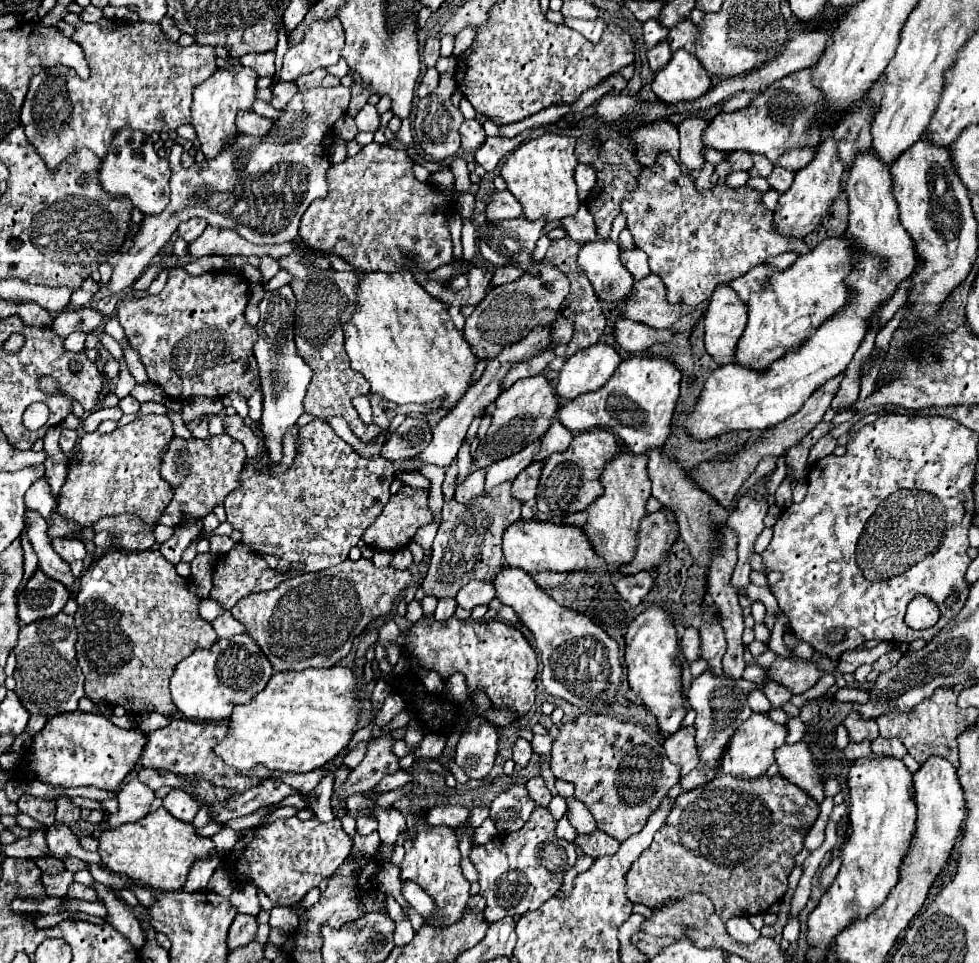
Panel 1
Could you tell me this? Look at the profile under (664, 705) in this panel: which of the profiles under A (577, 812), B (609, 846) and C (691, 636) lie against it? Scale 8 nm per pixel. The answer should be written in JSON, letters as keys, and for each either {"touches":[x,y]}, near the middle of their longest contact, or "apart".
{"A":"apart","B":"apart","C":{"touches":[679,647]}}

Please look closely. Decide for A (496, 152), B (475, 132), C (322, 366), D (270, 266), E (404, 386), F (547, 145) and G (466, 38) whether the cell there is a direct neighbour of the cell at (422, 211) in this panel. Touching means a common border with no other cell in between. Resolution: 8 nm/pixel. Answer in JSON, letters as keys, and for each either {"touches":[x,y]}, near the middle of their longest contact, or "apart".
{"A":"apart","B":"apart","C":{"touches":[305,242]},"D":"apart","E":{"touches":[388,271]},"F":"apart","G":"apart"}

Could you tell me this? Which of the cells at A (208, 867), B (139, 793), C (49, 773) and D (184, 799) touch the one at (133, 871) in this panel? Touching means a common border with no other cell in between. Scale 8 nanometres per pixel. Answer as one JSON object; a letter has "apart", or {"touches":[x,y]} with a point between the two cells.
{"A":{"touches":[193,864]},"B":{"touches":[129,822]},"C":"apart","D":{"touches":[175,817]}}

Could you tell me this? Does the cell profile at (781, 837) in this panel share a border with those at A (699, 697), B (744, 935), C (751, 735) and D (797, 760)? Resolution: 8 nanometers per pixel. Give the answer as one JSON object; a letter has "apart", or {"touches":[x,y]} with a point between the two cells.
{"A":{"touches":[700,785]},"B":{"touches":[735,916]},"C":{"touches":[742,778]},"D":{"touches":[800,787]}}

